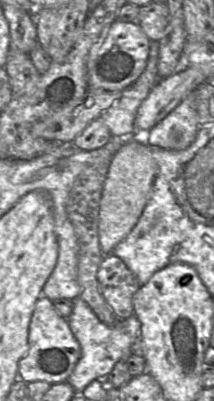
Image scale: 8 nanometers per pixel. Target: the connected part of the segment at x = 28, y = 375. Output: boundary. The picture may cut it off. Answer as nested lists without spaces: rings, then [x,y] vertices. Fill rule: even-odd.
[[[41,296],[33,311],[29,325],[28,349],[18,365],[18,377],[26,383],[46,381],[65,383],[81,357],[81,347],[66,318],[53,305],[53,300]]]

